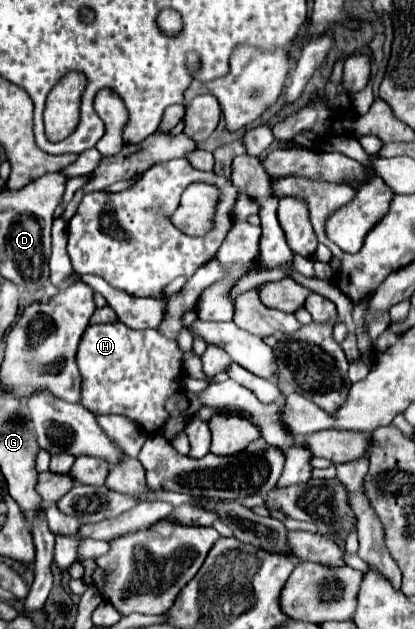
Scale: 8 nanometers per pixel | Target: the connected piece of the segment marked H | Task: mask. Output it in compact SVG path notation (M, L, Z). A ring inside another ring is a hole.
M121 321L89 325L77 351L77 365L83 375L83 407L95 415L125 415L147 433L161 431L167 421L165 401L181 389L181 355L177 341L163 339L157 329L135 331Z

